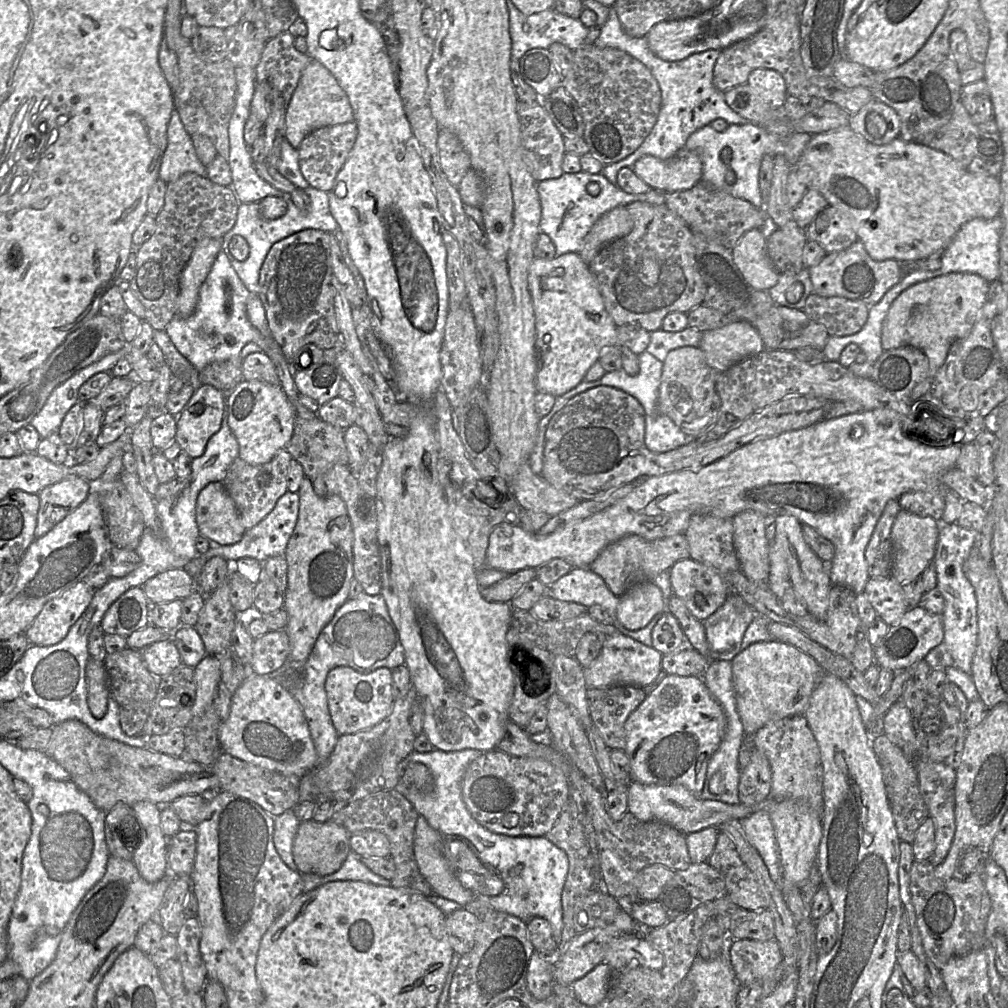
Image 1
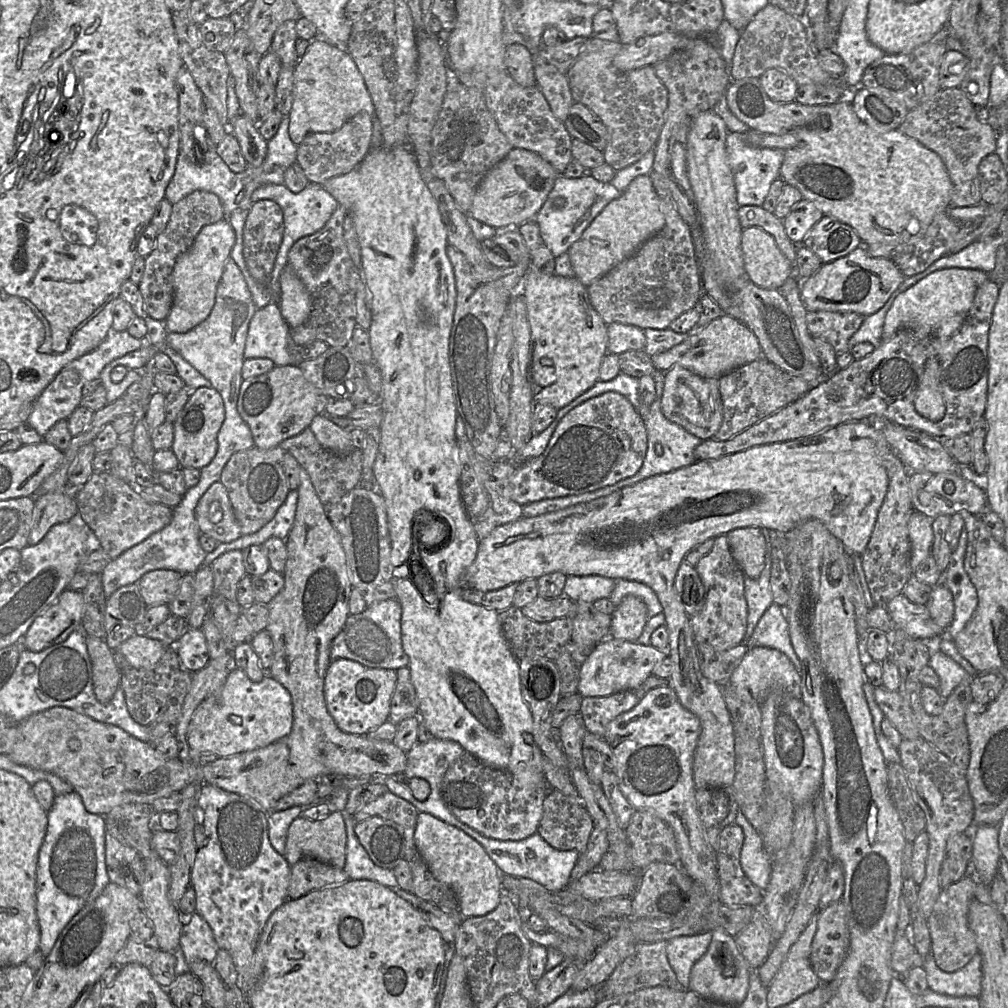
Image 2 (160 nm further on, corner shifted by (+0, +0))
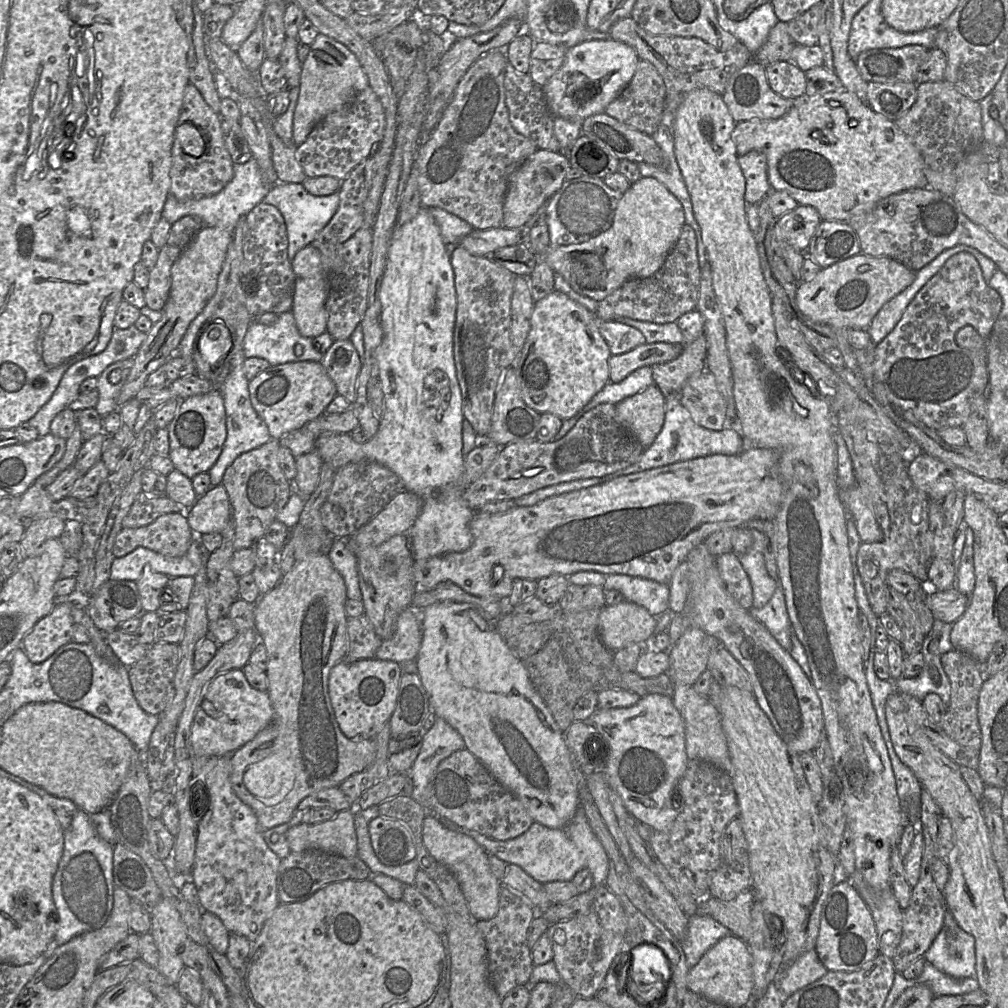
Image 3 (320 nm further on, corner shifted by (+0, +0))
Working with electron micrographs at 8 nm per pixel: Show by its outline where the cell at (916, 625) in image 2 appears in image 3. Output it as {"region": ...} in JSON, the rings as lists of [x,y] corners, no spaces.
{"region":[[[956,587],[945,591],[929,589],[925,602],[935,620],[954,624],[967,609],[970,596],[961,593]]]}

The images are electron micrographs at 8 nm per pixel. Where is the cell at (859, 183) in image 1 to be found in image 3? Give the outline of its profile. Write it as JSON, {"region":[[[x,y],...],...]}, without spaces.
{"region":[[[845,89],[829,92],[823,95],[803,96],[793,101],[792,107],[786,114],[777,119],[751,119],[735,123],[733,139],[736,154],[742,156],[752,150],[761,151],[767,160],[768,180],[772,190],[787,192],[798,205],[812,206],[818,212],[821,220],[848,222],[851,218],[869,212],[881,199],[902,191],[927,187],[924,173],[924,160],[914,143],[897,128],[895,123],[885,116],[874,112],[865,102],[854,93]]]}

